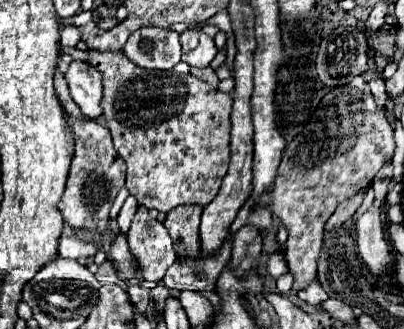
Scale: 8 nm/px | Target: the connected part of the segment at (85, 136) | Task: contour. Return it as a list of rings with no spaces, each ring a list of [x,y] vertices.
[[[68,117],[66,125],[74,137],[74,151],[66,189],[56,207],[62,213],[64,223],[68,223],[72,229],[104,233],[110,221],[110,207],[126,181],[126,163],[114,149],[110,131],[104,125],[74,117]]]

